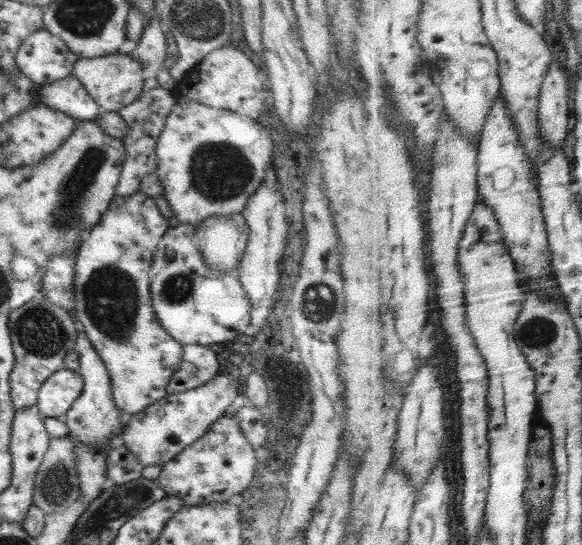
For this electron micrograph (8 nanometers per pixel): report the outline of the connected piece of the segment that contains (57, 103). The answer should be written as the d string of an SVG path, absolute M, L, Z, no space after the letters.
M72 74L63 80L37 87L35 98L49 108L81 121L92 120L101 111L101 107Z

